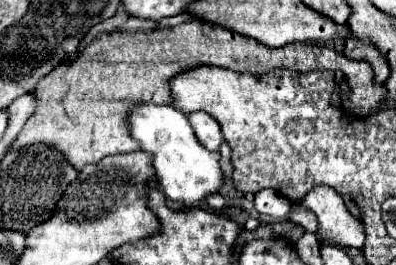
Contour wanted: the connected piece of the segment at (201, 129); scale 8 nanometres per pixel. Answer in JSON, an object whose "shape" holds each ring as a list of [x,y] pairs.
{"shape":[[[195,111],[195,113],[187,115],[187,117],[189,117],[189,123],[191,123],[199,143],[203,143],[203,147],[207,147],[209,151],[217,151],[219,145],[223,143],[219,123],[211,115],[207,115],[203,111]]]}

